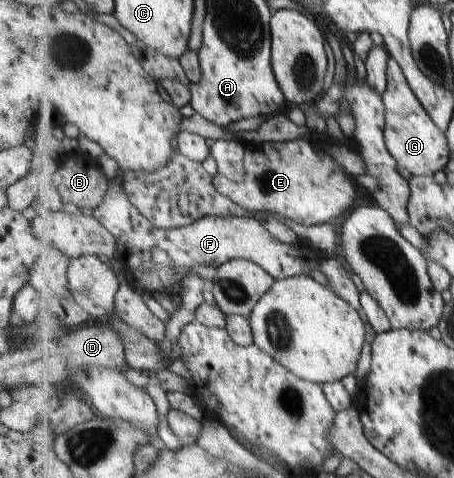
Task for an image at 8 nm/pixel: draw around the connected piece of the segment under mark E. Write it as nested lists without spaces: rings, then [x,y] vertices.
[[[311,135],[311,138],[289,142],[246,143],[245,178],[240,181],[228,179],[222,174],[214,176],[216,190],[230,200],[244,206],[256,215],[269,212],[289,221],[292,225],[312,226],[332,223],[346,218],[354,209],[358,190],[356,182],[344,171],[342,164],[330,156],[326,148],[335,145],[331,139]]]

